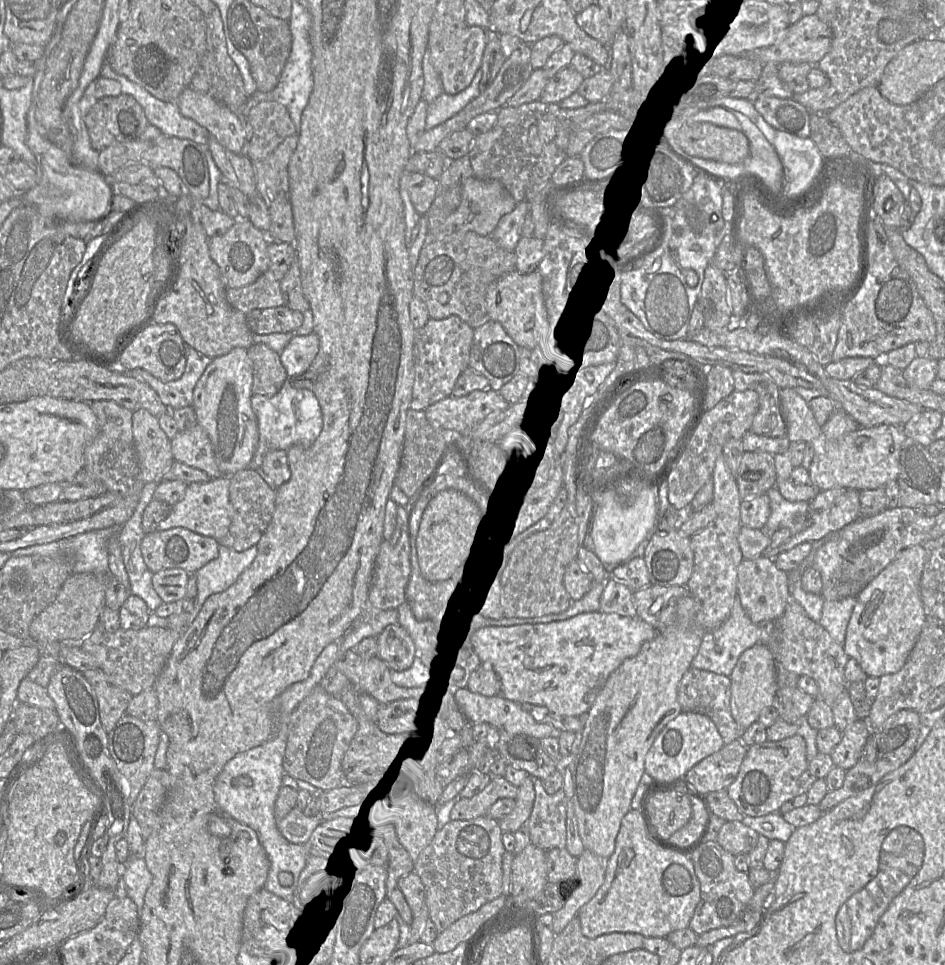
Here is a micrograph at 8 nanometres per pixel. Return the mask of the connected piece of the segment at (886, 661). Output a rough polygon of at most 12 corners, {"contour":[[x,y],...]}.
{"contour":[[923,545],[856,597],[843,648],[868,676],[900,671],[926,618]]}

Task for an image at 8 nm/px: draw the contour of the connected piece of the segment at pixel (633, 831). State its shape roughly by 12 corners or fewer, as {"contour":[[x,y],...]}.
{"contour":[[622,818],[604,883],[577,917],[589,939],[667,937],[700,894],[690,857]]}

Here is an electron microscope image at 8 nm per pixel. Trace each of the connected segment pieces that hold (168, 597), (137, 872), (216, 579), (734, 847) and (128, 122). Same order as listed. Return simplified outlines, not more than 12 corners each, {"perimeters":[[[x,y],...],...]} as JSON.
{"perimeters":[[[180,568],[153,574],[164,603],[182,601],[190,575]],[[130,858],[121,877],[122,892],[138,905],[152,883],[144,858]],[[257,546],[219,555],[195,572],[197,598],[188,626],[209,596],[233,585]],[[726,821],[717,842],[730,854],[748,854],[759,834],[742,821]],[[122,93],[98,99],[84,122],[99,152],[149,124]]]}

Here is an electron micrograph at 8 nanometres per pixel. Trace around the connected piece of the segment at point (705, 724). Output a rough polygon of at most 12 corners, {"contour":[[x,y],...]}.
{"contour":[[681,712],[646,754],[650,781],[687,779],[724,745],[709,717]]}

